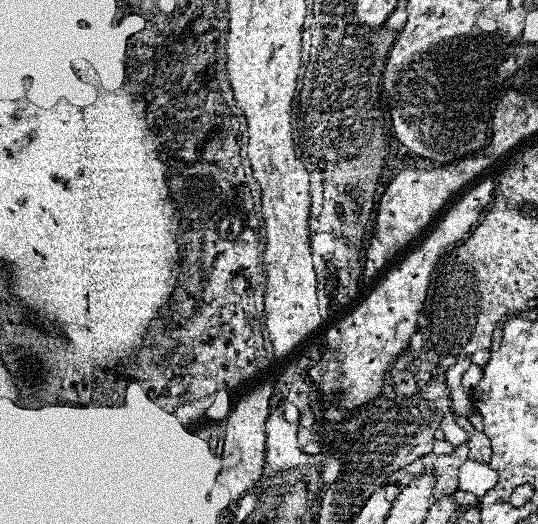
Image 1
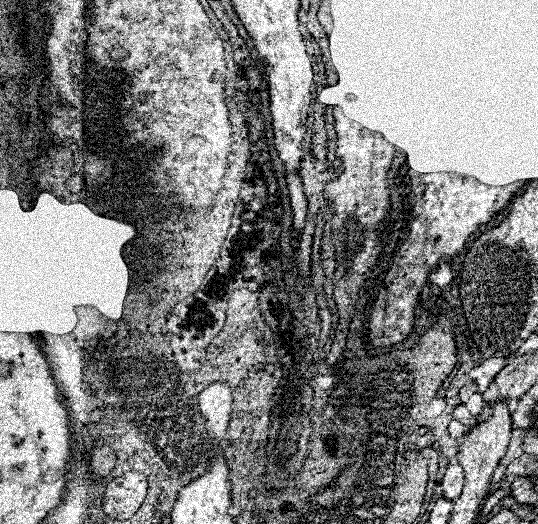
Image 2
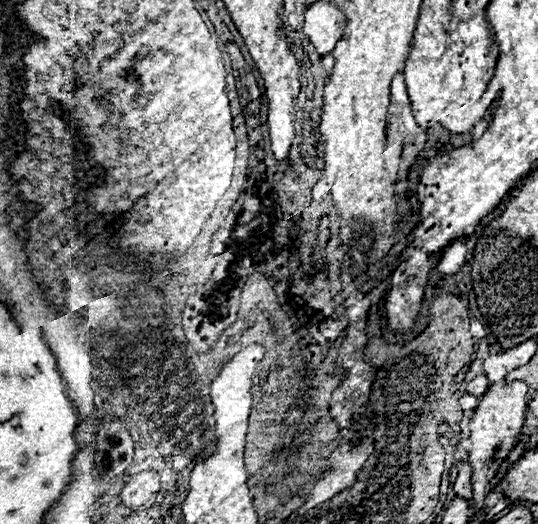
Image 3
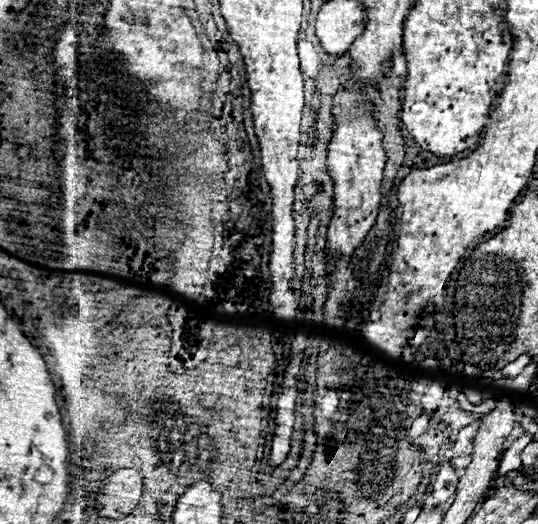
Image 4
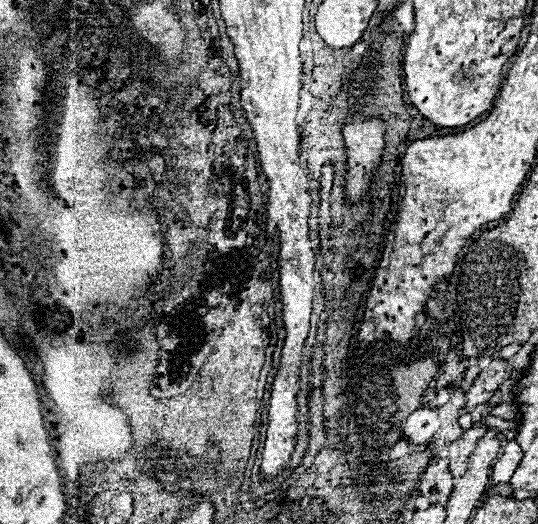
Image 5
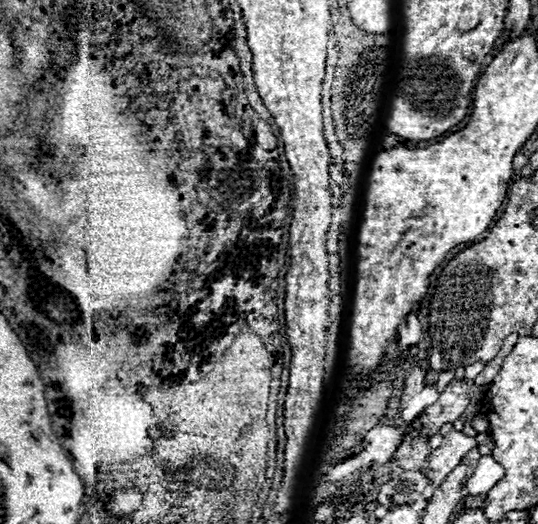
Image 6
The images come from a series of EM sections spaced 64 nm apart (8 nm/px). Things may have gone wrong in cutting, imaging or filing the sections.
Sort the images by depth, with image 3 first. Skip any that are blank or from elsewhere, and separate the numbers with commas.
3, 2, 4, 5, 6, 1

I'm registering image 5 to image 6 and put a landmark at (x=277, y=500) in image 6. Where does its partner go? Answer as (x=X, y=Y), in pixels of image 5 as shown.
(x=249, y=483)

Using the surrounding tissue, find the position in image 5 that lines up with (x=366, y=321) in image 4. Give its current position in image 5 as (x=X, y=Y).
(x=383, y=276)

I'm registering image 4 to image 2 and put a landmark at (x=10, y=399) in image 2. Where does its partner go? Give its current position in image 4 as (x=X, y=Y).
(x=10, y=398)

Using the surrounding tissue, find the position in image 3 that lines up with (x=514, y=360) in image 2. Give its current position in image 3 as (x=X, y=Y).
(x=523, y=356)

